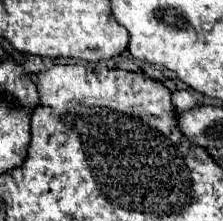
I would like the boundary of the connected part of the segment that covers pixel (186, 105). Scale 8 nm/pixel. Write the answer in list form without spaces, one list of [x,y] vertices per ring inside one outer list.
[[[174,91],[174,99],[176,99],[178,109],[190,109],[196,105],[196,99],[190,91]]]

